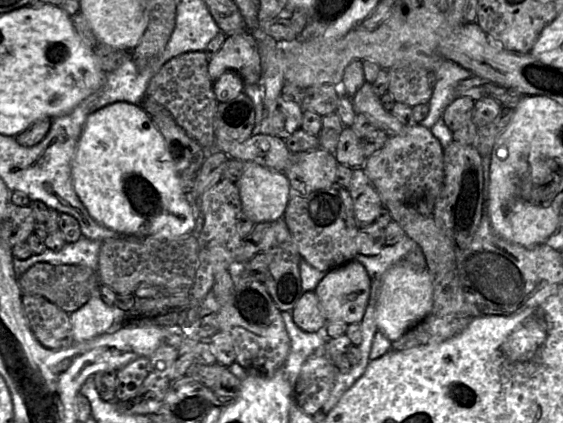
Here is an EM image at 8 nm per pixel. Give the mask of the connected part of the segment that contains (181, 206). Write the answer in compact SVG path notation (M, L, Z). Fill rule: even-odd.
M114 102L90 114L72 160L74 190L91 217L127 235L175 240L192 235L192 206L180 185L180 174L166 150L161 132L140 106Z

